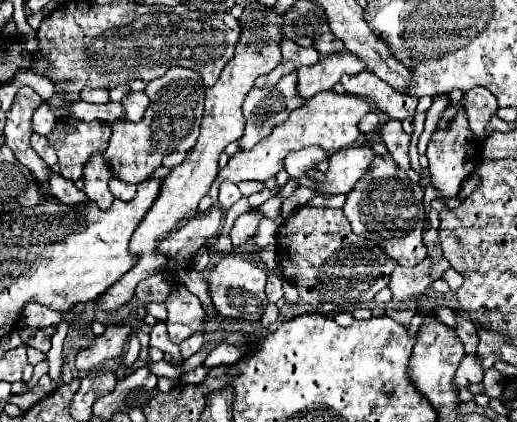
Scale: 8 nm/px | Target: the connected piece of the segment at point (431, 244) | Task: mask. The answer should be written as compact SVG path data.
M436 224L424 232L424 244L428 248L428 256L418 266L414 266L414 268L396 266L396 270L392 272L388 288L394 294L394 298L392 298L394 302L404 302L408 298L422 296L426 292L426 288L434 280L442 278L444 270L450 268L448 260L442 256Z

